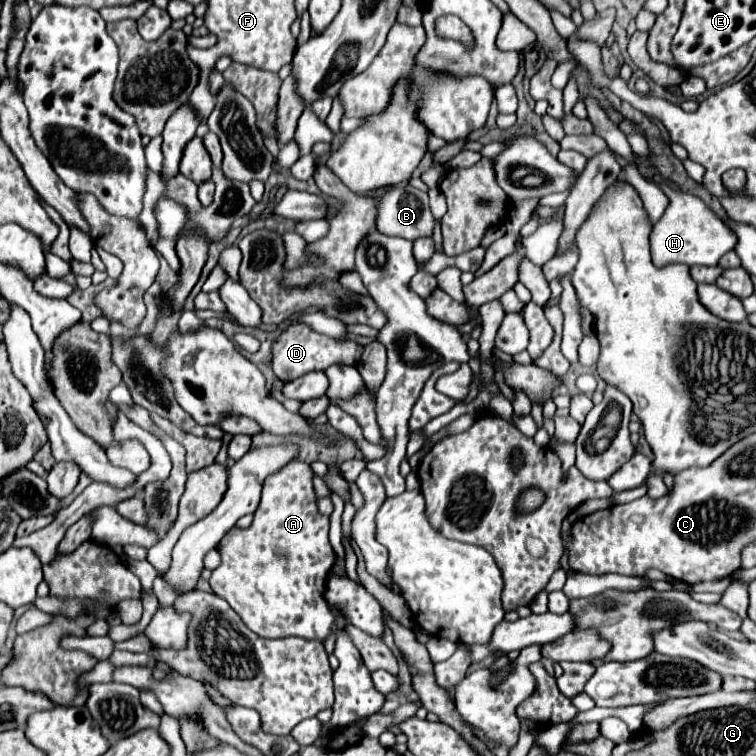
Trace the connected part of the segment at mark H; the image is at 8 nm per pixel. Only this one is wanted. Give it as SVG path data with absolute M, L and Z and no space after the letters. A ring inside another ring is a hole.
M665 190L669 206L651 232L651 258L655 266L685 264L685 266L715 266L719 258L735 248L737 238L725 222L713 214L697 196Z

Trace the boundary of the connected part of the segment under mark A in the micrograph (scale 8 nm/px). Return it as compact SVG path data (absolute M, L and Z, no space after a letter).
M299 460L268 476L251 526L233 526L217 546L221 564L209 584L261 638L299 636L325 642L335 622L323 598L335 552L329 544L329 518L317 508L313 476L311 466Z

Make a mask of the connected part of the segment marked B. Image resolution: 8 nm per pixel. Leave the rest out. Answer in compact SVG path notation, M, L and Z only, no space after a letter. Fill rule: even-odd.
M391 188L379 196L377 230L385 236L415 240L429 238L435 230L429 194L413 188Z

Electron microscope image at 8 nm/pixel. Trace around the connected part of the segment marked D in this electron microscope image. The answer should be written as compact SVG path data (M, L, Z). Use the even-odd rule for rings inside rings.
M297 324L289 326L273 344L273 372L281 382L289 382L303 374L325 370L331 364L355 364L361 360L361 352L363 348L355 342L339 342L335 338L313 332L303 324Z

